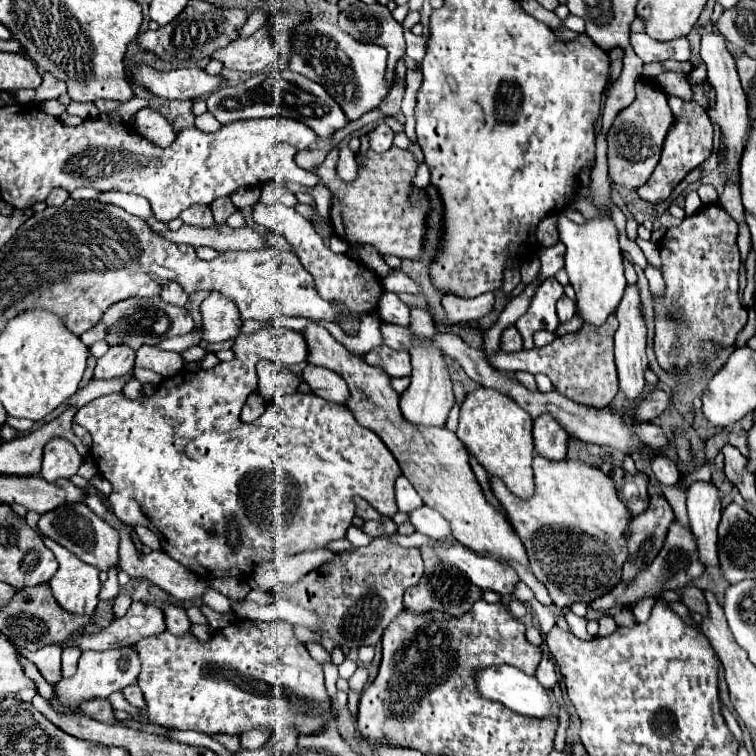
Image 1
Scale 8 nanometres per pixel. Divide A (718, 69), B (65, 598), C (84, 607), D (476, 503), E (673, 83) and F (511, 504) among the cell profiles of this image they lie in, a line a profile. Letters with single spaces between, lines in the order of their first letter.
A
B C
D
E
F

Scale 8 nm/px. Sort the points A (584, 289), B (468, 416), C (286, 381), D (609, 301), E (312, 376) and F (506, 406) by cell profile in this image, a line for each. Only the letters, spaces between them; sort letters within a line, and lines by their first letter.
A D
B F
C
E

